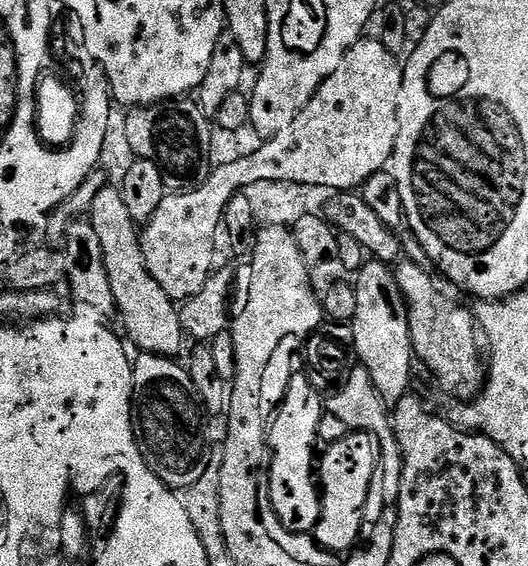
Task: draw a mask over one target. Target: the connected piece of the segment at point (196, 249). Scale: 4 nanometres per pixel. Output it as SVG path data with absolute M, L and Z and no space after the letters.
M361 37L353 47L351 47L342 57L342 65L338 65L338 69L334 69L334 73L330 73L330 77L326 77L326 81L322 81L322 85L314 93L314 97L306 105L306 109L302 109L302 113L298 113L298 117L294 117L286 129L282 129L282 133L278 133L273 139L261 142L260 148L253 155L248 155L245 159L232 159L229 163L213 166L208 180L201 187L195 187L192 191L182 191L179 193L165 194L162 205L158 205L158 209L154 209L154 217L150 217L148 222L143 224L140 231L140 248L142 249L142 257L146 269L150 273L150 277L154 277L154 281L158 281L158 285L162 285L162 289L173 301L187 301L193 299L198 293L202 293L202 289L206 285L206 281L212 275L216 259L216 230L219 232L222 227L222 216L226 205L235 197L241 194L246 187L258 181L274 181L274 182L294 182L302 185L310 186L315 189L321 187L329 187L332 193L348 193L353 189L360 189L365 186L368 179L374 177L380 171L385 170L392 162L392 154L396 148L398 141L398 105L400 104L400 90L402 89L402 81L404 80L404 68L401 60L397 56L392 55L389 49L380 42L379 38Z

